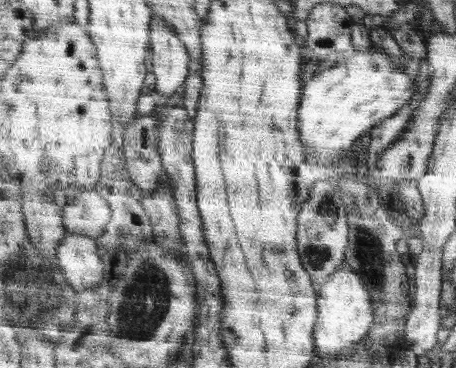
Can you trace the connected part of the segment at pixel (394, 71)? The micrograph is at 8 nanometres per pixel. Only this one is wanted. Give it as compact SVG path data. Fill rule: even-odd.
M372 47L364 52L357 51L347 62L331 66L316 76L308 76L303 87L304 97L300 110L301 139L304 140L305 146L309 146L309 162L319 166L333 166L337 160L337 152L353 148L353 144L365 133L371 132L377 125L401 112L401 109L417 96L415 77L407 74L405 68L398 68L389 56Z

